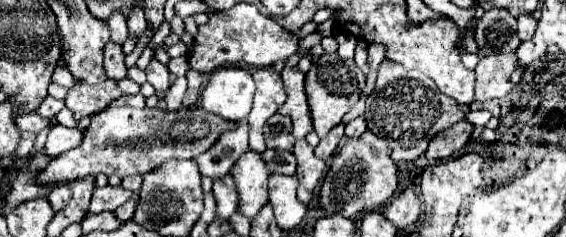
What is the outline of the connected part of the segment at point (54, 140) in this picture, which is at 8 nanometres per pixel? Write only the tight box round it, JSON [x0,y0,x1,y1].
[45,125,83,157]

